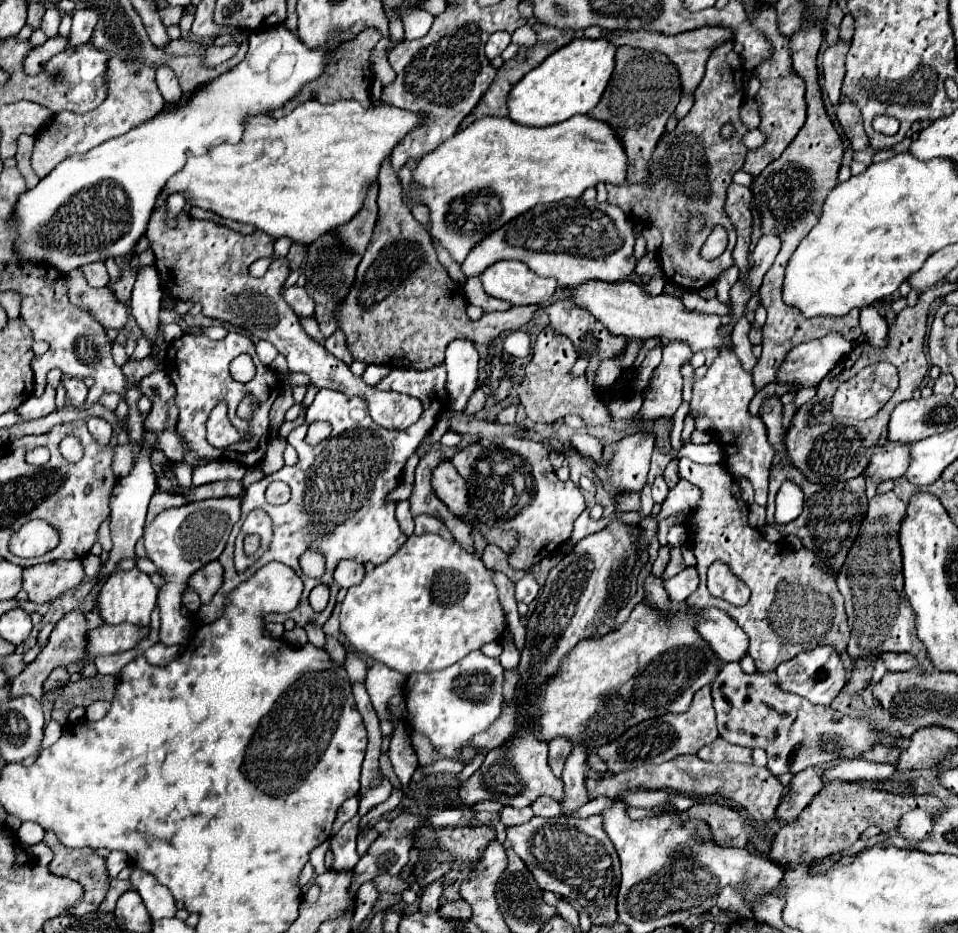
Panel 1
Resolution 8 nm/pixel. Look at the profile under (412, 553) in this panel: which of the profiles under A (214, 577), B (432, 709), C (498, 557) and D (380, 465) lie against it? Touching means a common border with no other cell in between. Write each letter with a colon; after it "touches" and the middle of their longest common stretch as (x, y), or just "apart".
A: apart
B: touches (446, 666)
C: touches (485, 566)
D: touches (393, 554)

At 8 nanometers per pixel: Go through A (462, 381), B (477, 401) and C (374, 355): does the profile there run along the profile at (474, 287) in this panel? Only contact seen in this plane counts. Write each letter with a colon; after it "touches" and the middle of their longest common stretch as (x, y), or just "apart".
A: apart
B: apart
C: touches (498, 310)

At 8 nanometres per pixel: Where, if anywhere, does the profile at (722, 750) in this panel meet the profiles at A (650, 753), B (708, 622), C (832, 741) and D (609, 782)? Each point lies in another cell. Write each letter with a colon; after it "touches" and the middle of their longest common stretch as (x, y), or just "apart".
A: touches (707, 743)
B: apart
C: touches (735, 743)
D: touches (721, 762)

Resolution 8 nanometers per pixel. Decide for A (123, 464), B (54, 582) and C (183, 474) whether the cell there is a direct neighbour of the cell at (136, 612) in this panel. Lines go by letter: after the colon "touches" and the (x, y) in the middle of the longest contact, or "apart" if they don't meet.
A: apart
B: apart
C: apart

